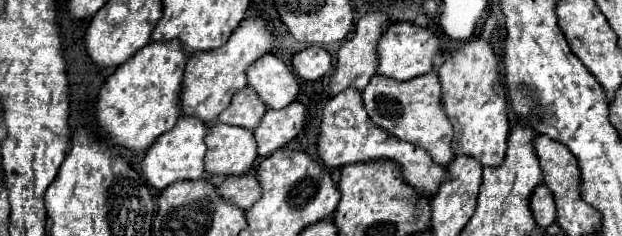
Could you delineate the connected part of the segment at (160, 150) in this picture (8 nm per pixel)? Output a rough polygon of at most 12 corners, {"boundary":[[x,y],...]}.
{"boundary":[[180,115],[150,145],[146,183],[202,177],[210,125]]}

